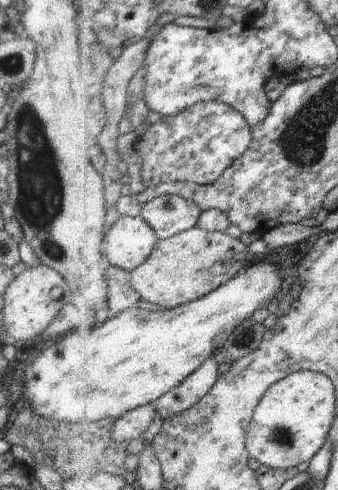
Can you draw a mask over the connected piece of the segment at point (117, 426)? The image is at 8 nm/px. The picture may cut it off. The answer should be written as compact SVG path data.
M148 404L128 412L114 422L113 438L116 442L128 443L131 440L141 440L142 433L150 428L156 418L157 408Z

